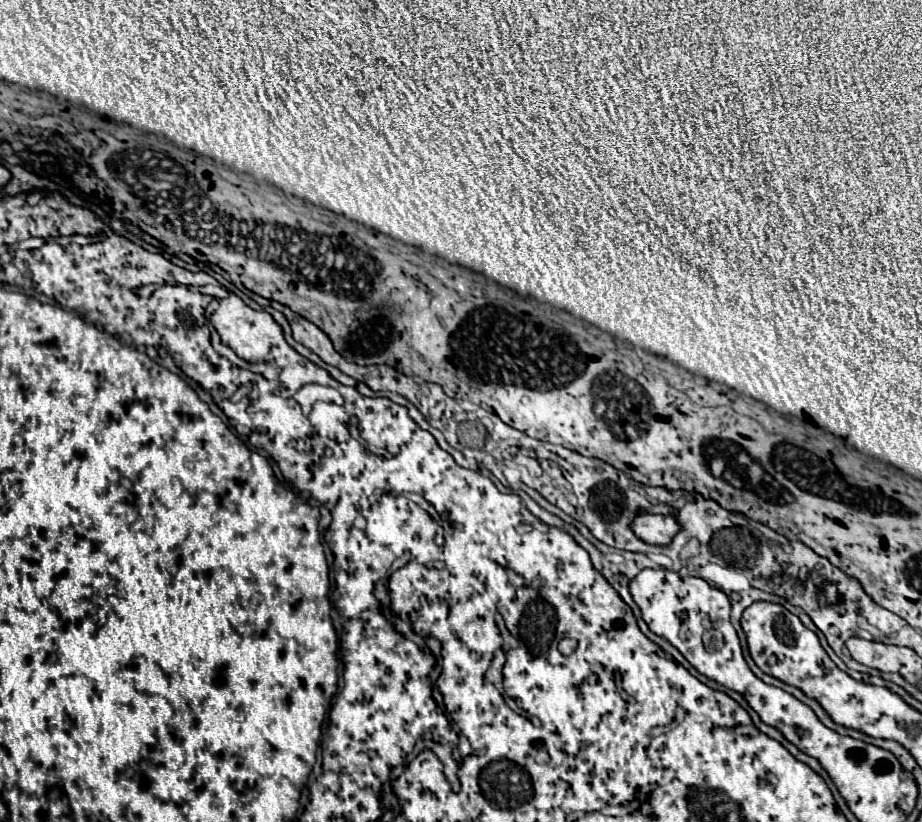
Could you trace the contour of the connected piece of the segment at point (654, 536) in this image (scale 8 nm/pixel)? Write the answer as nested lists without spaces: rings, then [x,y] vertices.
[[[641,513],[637,521],[633,521],[633,533],[637,533],[637,537],[647,543],[667,545],[673,539],[673,533],[677,533],[677,521],[673,521],[673,517]]]

